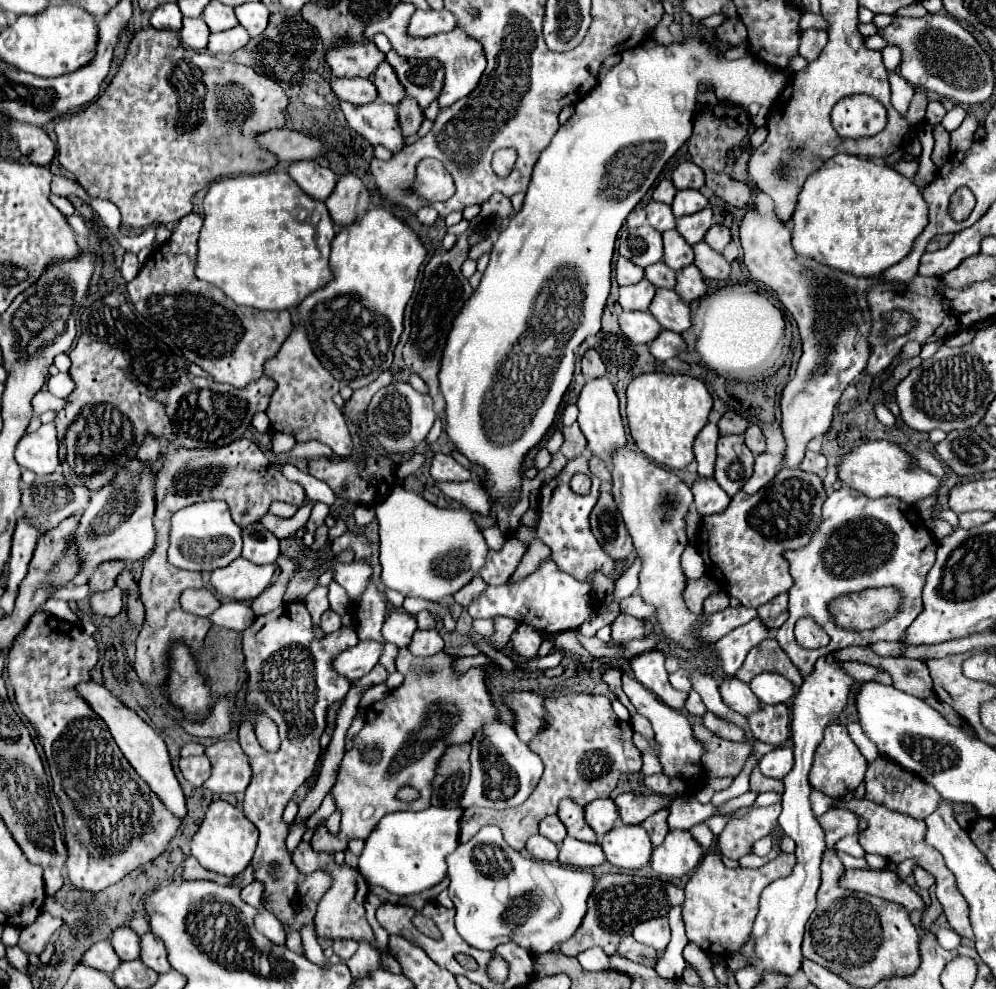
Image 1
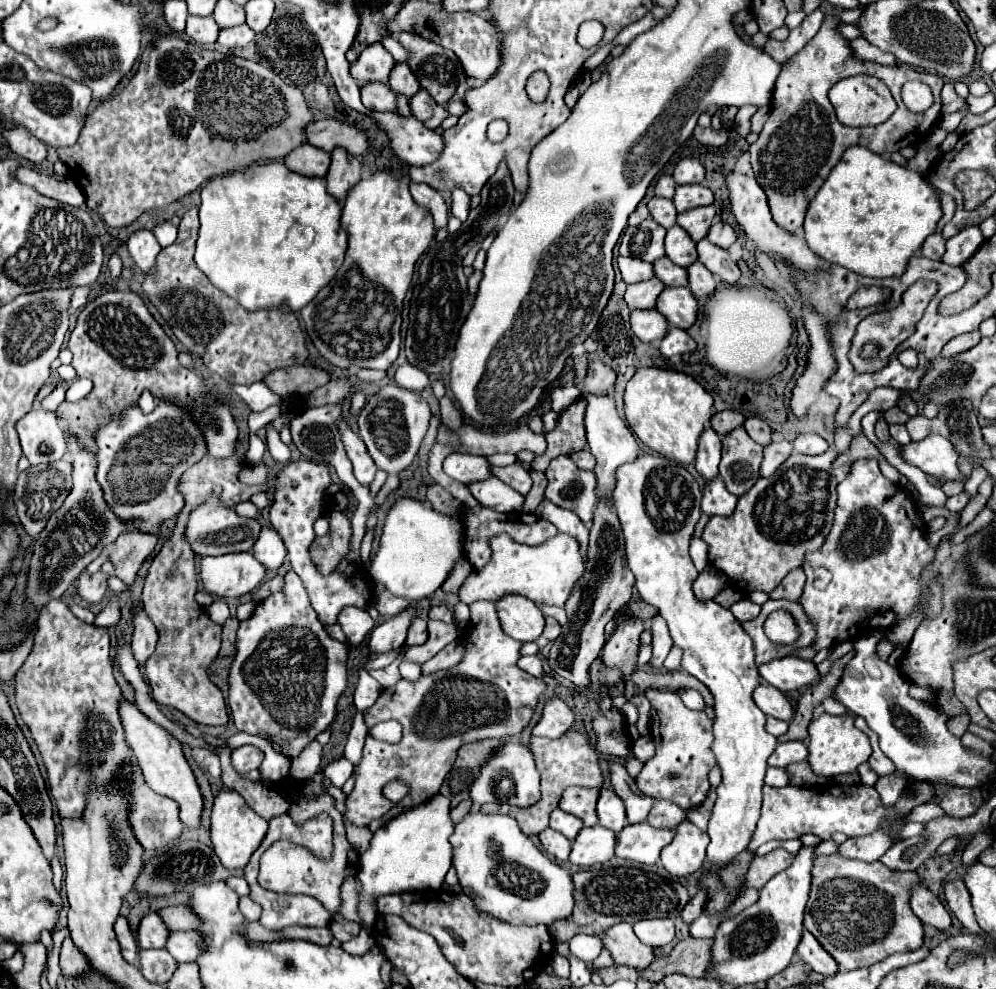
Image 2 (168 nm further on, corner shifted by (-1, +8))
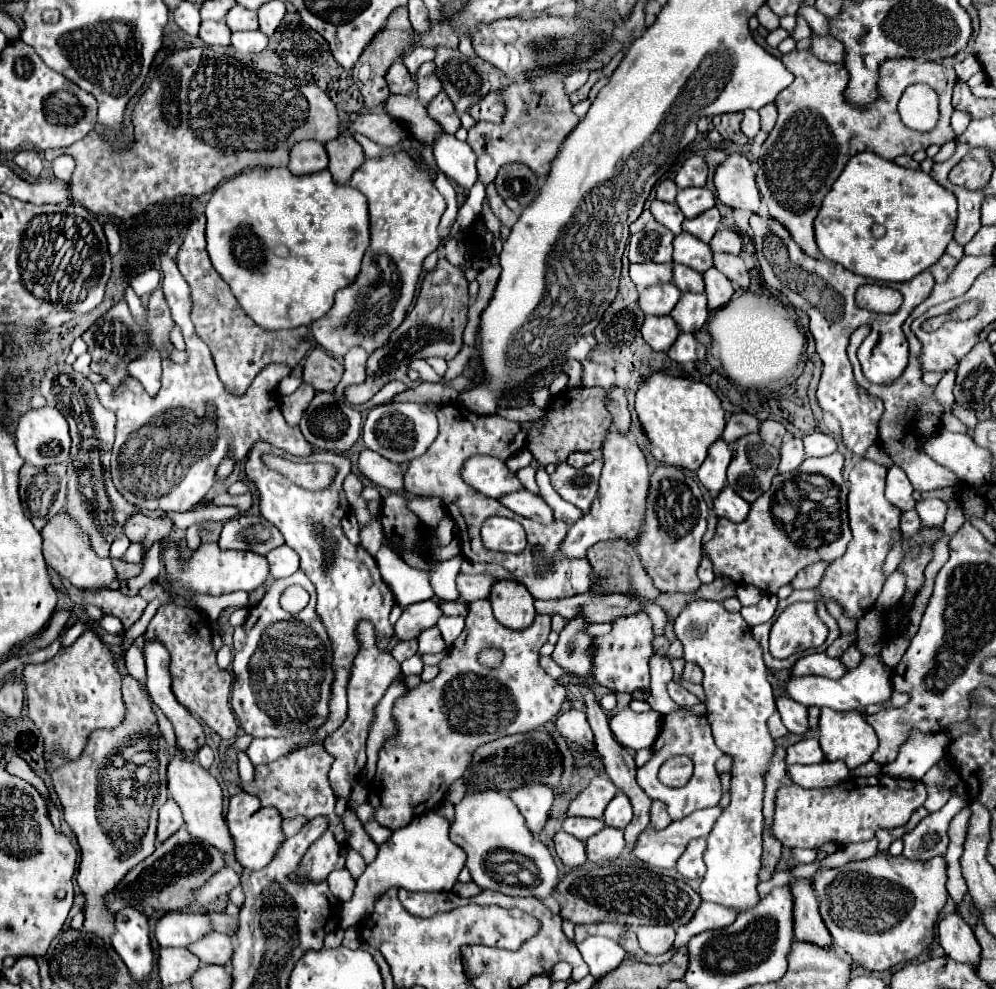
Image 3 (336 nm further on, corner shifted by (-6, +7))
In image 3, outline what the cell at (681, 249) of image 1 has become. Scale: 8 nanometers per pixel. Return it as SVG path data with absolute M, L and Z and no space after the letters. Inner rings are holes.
M680 233L674 239L674 263L682 263L682 265L692 267L698 273L704 273L710 267L714 267L712 249L708 243L694 239L694 235Z

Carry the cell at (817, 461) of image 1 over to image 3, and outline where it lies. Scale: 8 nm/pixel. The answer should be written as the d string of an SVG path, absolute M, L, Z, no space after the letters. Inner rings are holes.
M814 431L804 437L804 449L808 457L826 457L836 451L836 441L822 431Z

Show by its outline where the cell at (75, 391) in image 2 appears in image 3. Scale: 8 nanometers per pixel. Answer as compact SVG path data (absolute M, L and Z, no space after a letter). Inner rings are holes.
M162 255L162 291L170 305L172 319L184 331L186 363L180 365L162 359L162 387L154 397L130 375L120 387L110 387L108 383L96 385L102 405L112 409L118 417L112 449L112 479L126 501L142 509L188 511L202 501L214 485L220 461L224 457L234 461L244 459L258 439L266 439L296 457L312 455L314 447L300 435L300 427L288 425L278 407L276 387L292 369L282 363L266 365L244 397L230 395L218 379L208 345L196 335L194 323L190 321L190 287L168 255Z

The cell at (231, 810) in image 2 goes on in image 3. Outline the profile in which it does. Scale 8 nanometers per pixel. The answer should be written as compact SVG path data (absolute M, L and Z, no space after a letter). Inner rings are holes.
M238 793L234 797L230 797L230 805L228 805L228 829L234 835L234 843L236 843L236 861L244 867L244 869L260 869L266 867L274 855L278 853L278 847L282 845L282 841L286 839L282 833L282 815L278 809L274 807L262 807L258 797L248 795L248 793Z

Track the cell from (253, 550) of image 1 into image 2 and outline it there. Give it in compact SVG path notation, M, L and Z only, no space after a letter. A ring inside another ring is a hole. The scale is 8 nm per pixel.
M263 528L255 546L253 546L253 556L265 564L269 570L277 570L283 564L287 550L281 540L281 536L273 528Z

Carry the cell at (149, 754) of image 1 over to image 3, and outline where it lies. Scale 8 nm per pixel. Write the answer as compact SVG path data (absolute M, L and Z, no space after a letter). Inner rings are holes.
M172 757L168 765L168 791L170 791L170 797L182 809L186 829L190 831L190 835L202 839L204 843L212 843L224 855L234 855L234 841L222 813L222 803L224 803L222 789L206 769L202 769L196 763L186 763Z

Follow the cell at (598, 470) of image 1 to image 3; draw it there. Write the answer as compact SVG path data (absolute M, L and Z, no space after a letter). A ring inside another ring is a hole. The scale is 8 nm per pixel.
M570 453L568 455L568 465L580 469L580 467L586 467L588 463L594 461L594 453Z

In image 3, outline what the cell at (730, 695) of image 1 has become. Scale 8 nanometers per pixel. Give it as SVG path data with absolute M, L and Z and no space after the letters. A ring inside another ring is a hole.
M780 697L776 699L776 709L782 717L784 727L794 733L794 735L806 735L810 731L808 727L808 709L790 697Z

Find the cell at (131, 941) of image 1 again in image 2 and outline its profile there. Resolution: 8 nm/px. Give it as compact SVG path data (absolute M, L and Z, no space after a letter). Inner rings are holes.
M149 912L147 916L143 916L137 930L137 944L141 950L163 948L167 936L169 936L169 928L161 922L161 918L155 912Z

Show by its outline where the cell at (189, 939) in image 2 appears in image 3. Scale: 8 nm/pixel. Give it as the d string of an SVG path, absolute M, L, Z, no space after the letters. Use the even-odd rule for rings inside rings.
M218 931L192 943L188 949L194 955L198 955L204 965L212 965L212 963L214 965L226 965L226 963L230 963L230 955L234 953L232 937L226 933L218 933Z

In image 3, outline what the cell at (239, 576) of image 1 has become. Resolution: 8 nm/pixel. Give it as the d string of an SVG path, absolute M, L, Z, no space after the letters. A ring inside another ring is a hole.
M176 541L164 545L164 573L162 581L170 589L184 589L194 593L224 595L232 591L254 591L268 579L266 557L250 551L222 551L218 543L202 543L190 557L184 557Z

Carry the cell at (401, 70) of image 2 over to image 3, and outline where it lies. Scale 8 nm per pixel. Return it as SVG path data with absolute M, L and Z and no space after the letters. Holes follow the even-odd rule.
M428 61L428 63L424 63L418 69L418 73L416 73L416 85L418 85L416 95L418 95L418 99L424 105L428 105L442 91L442 83L440 83L440 79L434 73L434 61Z

